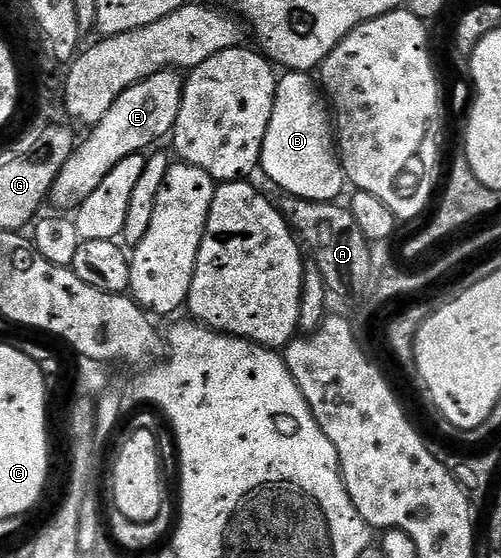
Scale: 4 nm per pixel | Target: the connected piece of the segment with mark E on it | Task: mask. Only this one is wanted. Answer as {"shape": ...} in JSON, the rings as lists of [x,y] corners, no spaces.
{"shape":[[[167,70],[157,72],[148,78],[144,78],[138,84],[134,84],[100,118],[98,124],[89,129],[86,141],[79,143],[74,149],[74,153],[64,162],[64,170],[54,183],[52,193],[52,204],[54,200],[55,209],[58,210],[76,210],[108,178],[108,170],[116,166],[124,158],[128,158],[137,152],[145,153],[149,144],[154,144],[157,140],[162,140],[171,135],[174,131],[174,123],[180,110],[182,101],[183,77],[177,71]]]}

